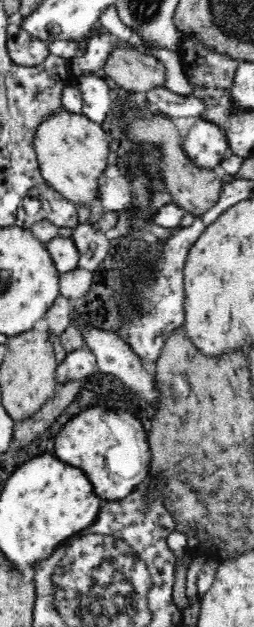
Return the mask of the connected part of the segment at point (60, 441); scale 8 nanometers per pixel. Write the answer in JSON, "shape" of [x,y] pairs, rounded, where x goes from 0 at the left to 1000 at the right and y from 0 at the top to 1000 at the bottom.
{"shape":[[[354,649],[315,656],[236,684],[213,724],[323,748],[398,799],[469,799],[512,791],[591,759],[594,713],[583,705],[567,678],[496,654],[409,656],[394,649]]]}

